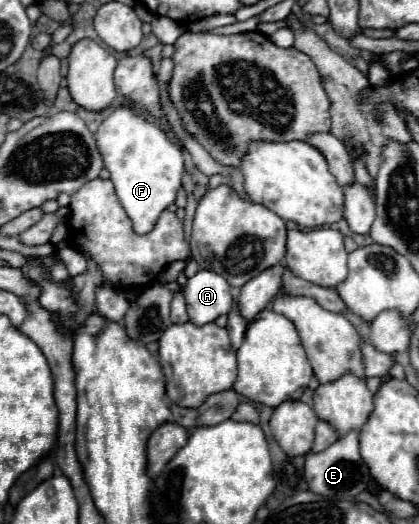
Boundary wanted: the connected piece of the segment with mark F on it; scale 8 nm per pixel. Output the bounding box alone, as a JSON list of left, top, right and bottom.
[95,106,185,234]

